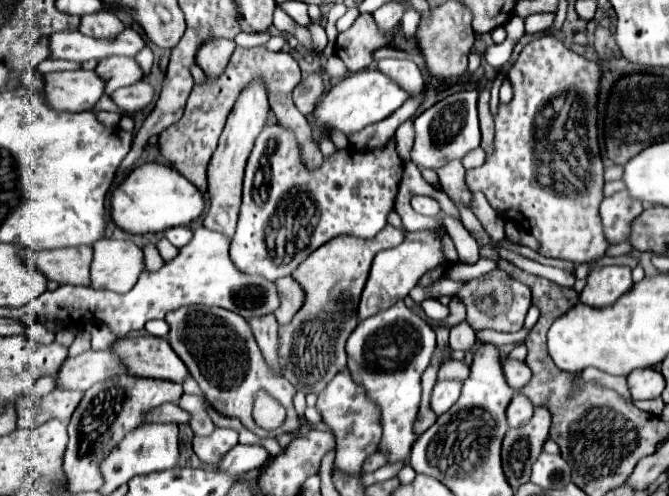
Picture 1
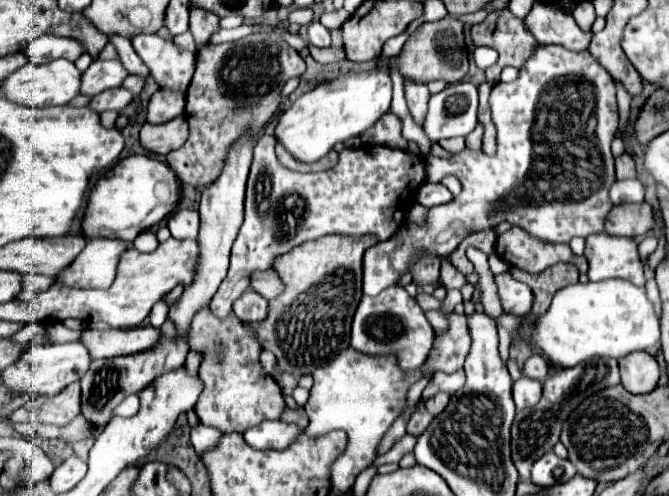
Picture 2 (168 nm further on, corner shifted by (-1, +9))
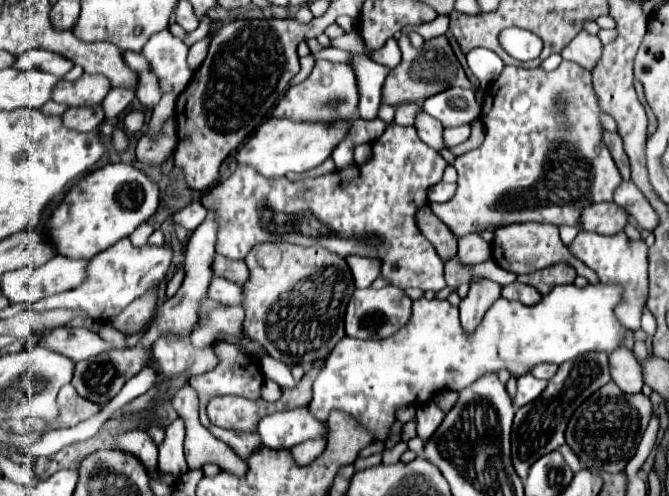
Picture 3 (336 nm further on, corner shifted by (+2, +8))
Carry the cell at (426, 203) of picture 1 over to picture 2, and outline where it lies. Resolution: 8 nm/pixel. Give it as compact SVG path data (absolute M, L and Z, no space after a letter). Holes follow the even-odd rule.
M425 182L417 190L417 202L427 206L427 208L433 208L433 206L439 206L439 204L447 204L451 200L453 200L453 194L443 184Z

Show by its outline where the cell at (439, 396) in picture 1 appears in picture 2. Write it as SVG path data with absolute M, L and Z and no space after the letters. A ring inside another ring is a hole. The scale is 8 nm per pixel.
M439 392L435 398L431 398L431 400L427 400L427 402L425 402L425 408L427 408L433 416L437 416L437 414L441 414L441 412L445 410L447 402L449 402L449 394Z

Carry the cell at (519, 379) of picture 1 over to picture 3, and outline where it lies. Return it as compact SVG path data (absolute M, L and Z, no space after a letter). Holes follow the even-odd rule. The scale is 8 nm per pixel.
M540 363L540 365L536 365L536 367L532 367L532 375L536 377L536 379L552 379L554 377L554 373L556 373L556 365L552 365L552 363Z

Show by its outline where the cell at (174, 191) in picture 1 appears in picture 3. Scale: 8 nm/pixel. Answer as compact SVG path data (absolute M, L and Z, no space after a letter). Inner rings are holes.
M108 163L84 179L80 179L64 197L60 207L52 213L48 221L50 239L58 243L62 255L80 259L94 257L106 251L120 239L130 237L130 233L148 221L160 205L160 187L144 171L126 163Z

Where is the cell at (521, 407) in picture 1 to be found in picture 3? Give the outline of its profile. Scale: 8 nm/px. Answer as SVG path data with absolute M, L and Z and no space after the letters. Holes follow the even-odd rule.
M530 373L518 377L518 389L516 389L516 395L514 395L514 399L512 399L514 405L516 405L516 407L522 407L522 405L534 401L544 387L546 387L546 381L534 379Z

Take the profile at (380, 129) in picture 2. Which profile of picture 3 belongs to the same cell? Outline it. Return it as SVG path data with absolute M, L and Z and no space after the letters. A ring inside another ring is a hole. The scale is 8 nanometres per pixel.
M416 103L398 107L398 109L396 109L394 123L398 123L398 125L412 125L412 123L414 123L414 111L418 111L418 105L416 105Z

